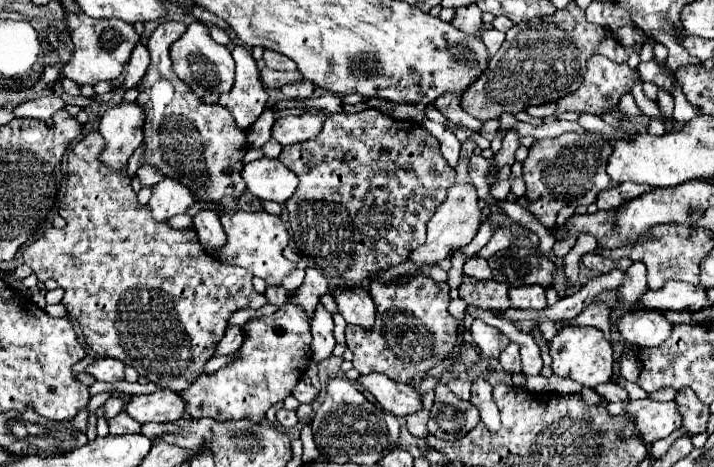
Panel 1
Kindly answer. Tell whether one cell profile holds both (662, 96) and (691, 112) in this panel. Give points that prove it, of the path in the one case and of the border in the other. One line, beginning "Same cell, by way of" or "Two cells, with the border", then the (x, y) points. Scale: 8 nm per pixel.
Two cells, with the border (672, 94), (675, 100), (673, 120)

